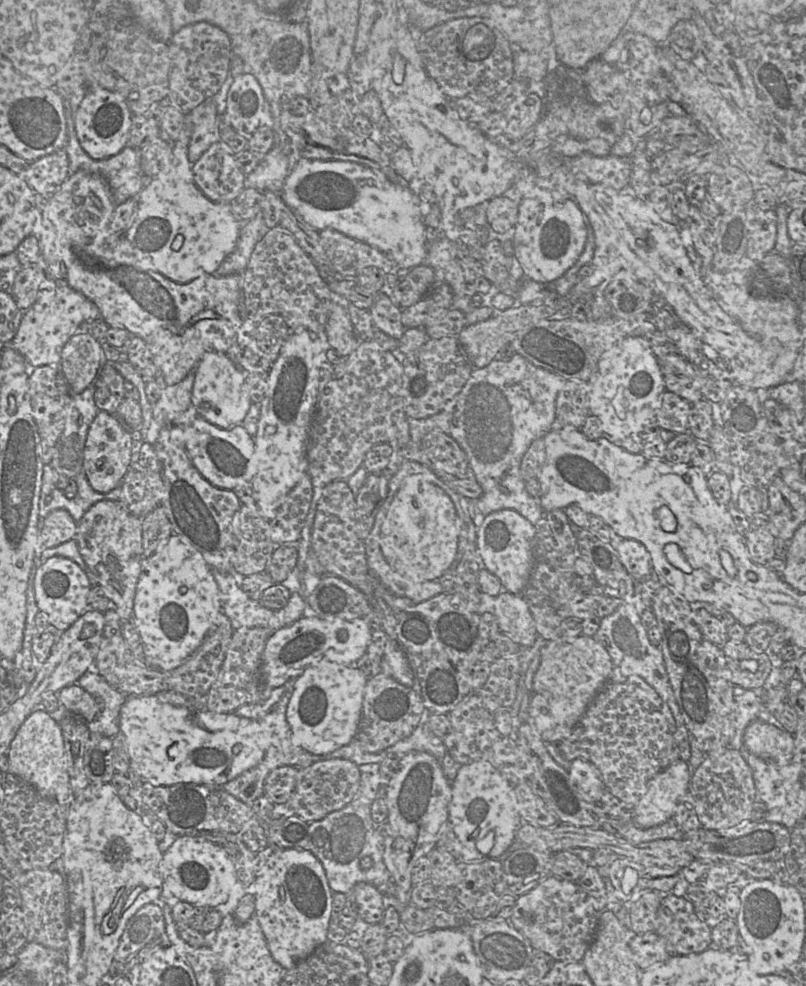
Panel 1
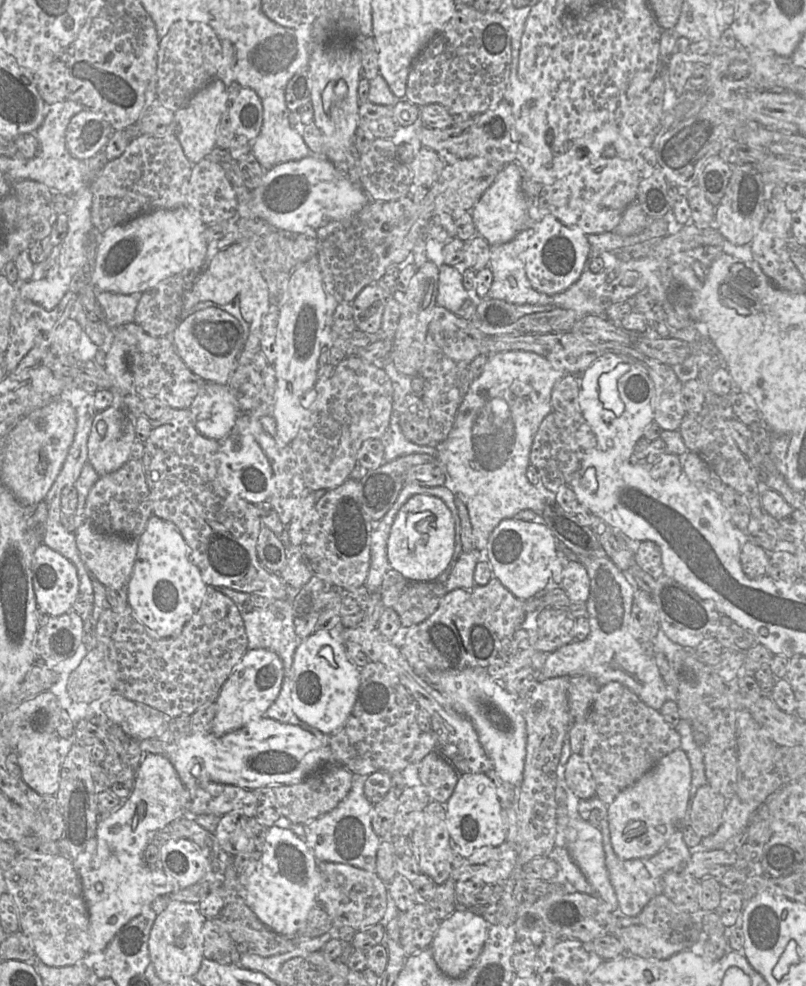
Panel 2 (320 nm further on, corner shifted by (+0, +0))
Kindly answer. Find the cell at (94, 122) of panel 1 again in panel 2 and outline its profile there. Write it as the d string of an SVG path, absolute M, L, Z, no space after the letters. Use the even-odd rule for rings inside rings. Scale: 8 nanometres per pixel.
M84 109L71 119L67 127L68 150L73 157L86 161L104 149L114 131L102 114Z

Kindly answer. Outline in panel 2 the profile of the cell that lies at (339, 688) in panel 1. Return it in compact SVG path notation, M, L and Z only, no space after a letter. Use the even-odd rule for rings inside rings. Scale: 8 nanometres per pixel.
M315 630L299 642L293 659L291 698L293 712L300 720L327 735L337 732L346 723L354 708L359 685L360 668L348 658L345 644L341 640L332 638L329 631ZM326 645L333 650L335 666L330 665L325 658L320 656L320 650Z

